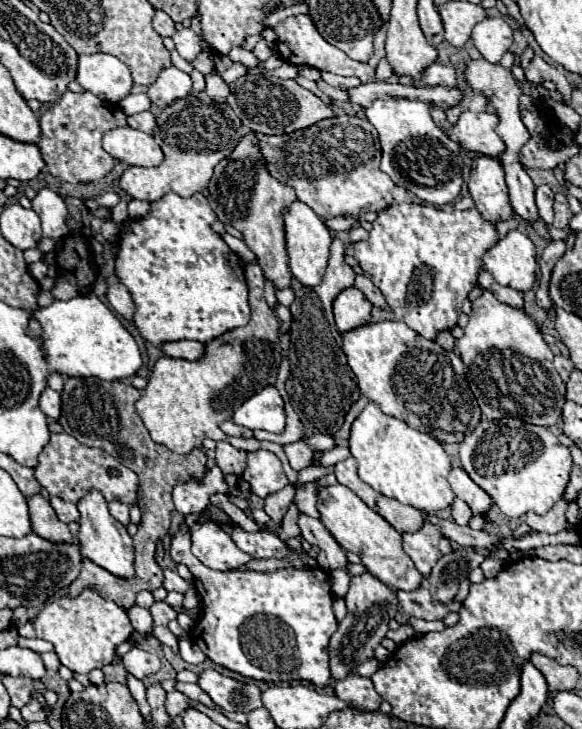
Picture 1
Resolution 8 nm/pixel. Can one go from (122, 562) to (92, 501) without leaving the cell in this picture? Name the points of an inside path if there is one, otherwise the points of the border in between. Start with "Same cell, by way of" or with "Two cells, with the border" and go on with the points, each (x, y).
Same cell, by way of (110, 531)

